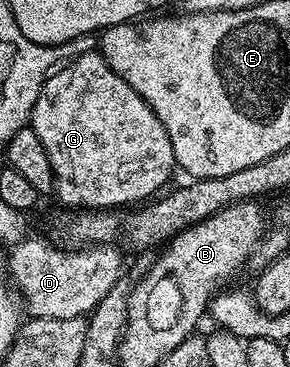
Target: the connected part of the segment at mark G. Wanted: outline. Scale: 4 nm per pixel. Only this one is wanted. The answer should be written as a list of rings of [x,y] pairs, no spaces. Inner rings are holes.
[[[98,52],[71,58],[47,77],[28,125],[36,132],[40,144],[44,144],[44,152],[52,164],[53,197],[58,197],[74,212],[126,208],[153,199],[176,170],[172,142],[168,140],[168,132],[164,132],[164,124],[156,120],[146,101],[108,68]]]

